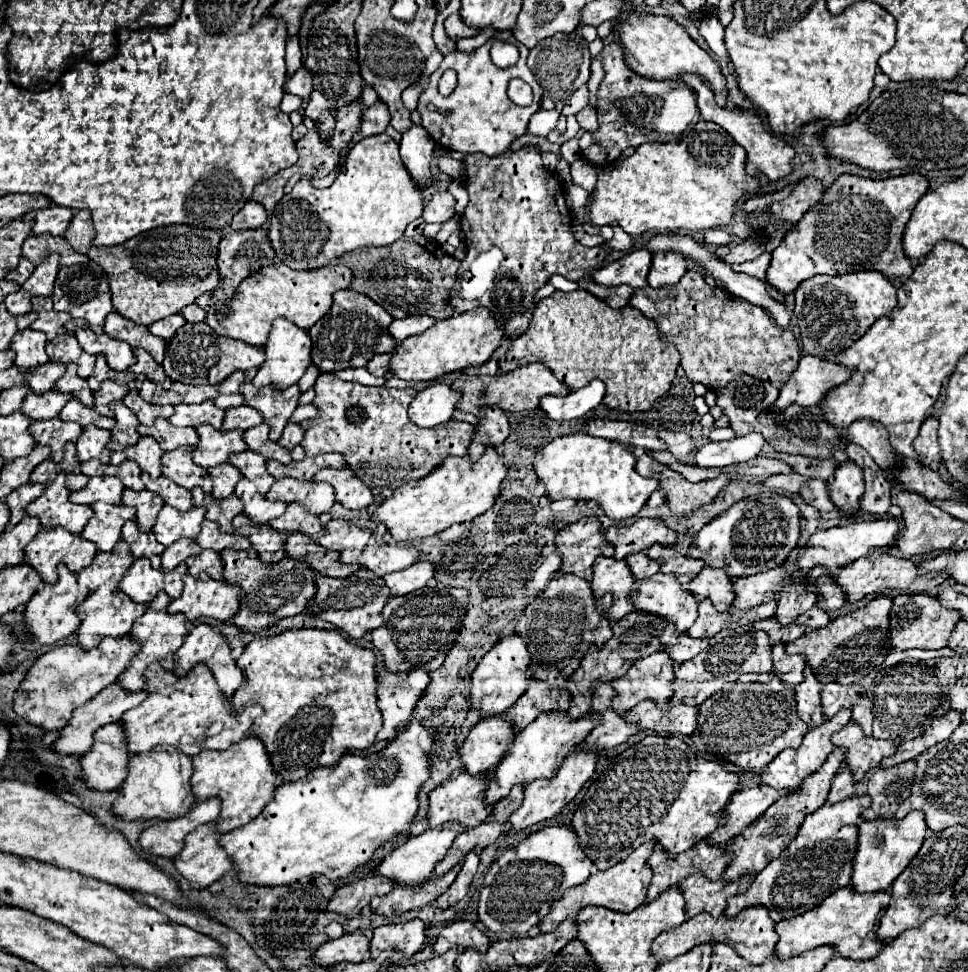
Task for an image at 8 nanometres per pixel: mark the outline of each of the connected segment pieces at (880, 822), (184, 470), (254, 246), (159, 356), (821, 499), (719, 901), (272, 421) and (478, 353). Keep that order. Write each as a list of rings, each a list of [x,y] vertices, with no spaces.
[[[921,810],[909,812],[905,818],[875,818],[863,820],[859,824],[859,848],[855,854],[855,872],[853,886],[857,892],[879,892],[891,888],[893,880],[905,870],[905,866],[913,860],[925,840],[927,824],[925,814]]]
[[[179,446],[171,452],[165,452],[161,458],[161,468],[167,478],[187,490],[191,490],[193,486],[201,486],[201,490],[207,494],[213,490],[213,482],[207,470],[195,466],[193,462],[193,448]]]
[[[253,228],[253,230],[227,230],[223,234],[223,240],[219,244],[219,276],[221,284],[219,288],[211,294],[213,300],[223,300],[231,298],[247,276],[259,272],[261,268],[269,266],[275,262],[275,250],[271,246],[271,240],[267,236],[267,228]]]
[[[111,312],[107,316],[107,320],[105,320],[105,334],[109,334],[115,340],[127,342],[131,348],[147,350],[157,360],[157,364],[161,364],[163,358],[165,358],[167,342],[163,338],[153,336],[147,326],[139,326],[139,324],[127,320],[125,316],[117,314],[117,312]]]
[[[810,479],[809,482],[805,482],[803,488],[799,490],[799,496],[803,496],[817,510],[835,510],[837,508],[829,496],[826,483],[821,479]]]
[[[695,872],[687,880],[681,880],[679,888],[683,890],[687,902],[687,914],[695,916],[699,912],[709,912],[711,916],[721,916],[727,906],[727,898],[735,892],[745,892],[753,882],[755,874],[747,872],[735,882],[727,880],[709,880],[703,872]]]
[[[245,382],[241,392],[245,396],[245,404],[257,408],[263,414],[265,422],[271,426],[271,432],[269,432],[271,440],[279,440],[291,414],[299,406],[299,398],[301,398],[299,386],[293,384],[283,390],[265,386],[263,390],[257,390],[251,382]]]
[[[487,308],[453,314],[437,320],[429,330],[403,340],[391,356],[391,370],[403,380],[435,380],[447,372],[485,364],[505,336],[505,322],[499,322]]]

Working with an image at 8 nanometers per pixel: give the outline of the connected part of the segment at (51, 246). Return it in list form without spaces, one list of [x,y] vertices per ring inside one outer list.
[[[31,234],[25,244],[23,244],[23,254],[25,258],[33,260],[35,264],[39,264],[39,260],[43,260],[45,256],[49,256],[51,252],[57,252],[61,256],[61,266],[73,266],[73,264],[83,264],[89,260],[87,254],[79,254],[71,248],[71,244],[67,244],[67,240],[61,236],[51,236],[51,234],[41,234],[35,236]]]

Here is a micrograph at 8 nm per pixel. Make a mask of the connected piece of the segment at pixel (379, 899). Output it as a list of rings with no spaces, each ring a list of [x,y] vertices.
[[[461,864],[453,866],[443,876],[435,876],[435,878],[427,880],[427,884],[417,884],[415,888],[405,886],[405,884],[397,884],[391,894],[375,896],[371,900],[371,910],[377,914],[391,916],[391,914],[401,914],[401,912],[431,904],[453,884],[459,870],[461,870]]]

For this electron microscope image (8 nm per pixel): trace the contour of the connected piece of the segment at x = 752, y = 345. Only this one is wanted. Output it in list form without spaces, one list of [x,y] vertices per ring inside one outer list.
[[[687,270],[681,282],[673,286],[645,286],[635,290],[631,306],[657,320],[659,332],[669,342],[675,342],[681,352],[681,368],[687,378],[709,390],[725,388],[743,374],[781,388],[801,358],[793,332],[789,328],[779,328],[765,308],[737,298],[723,288],[711,288],[695,270]]]

